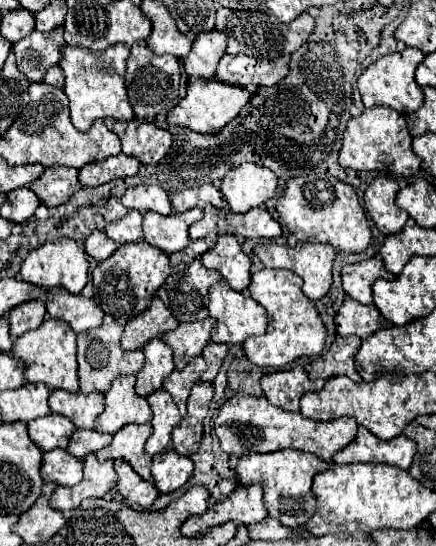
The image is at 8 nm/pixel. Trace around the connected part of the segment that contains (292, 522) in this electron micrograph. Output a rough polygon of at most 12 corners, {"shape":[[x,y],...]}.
{"shape":[[296,449],[240,457],[240,485],[260,483],[288,527],[316,513],[312,479],[328,463]]}

